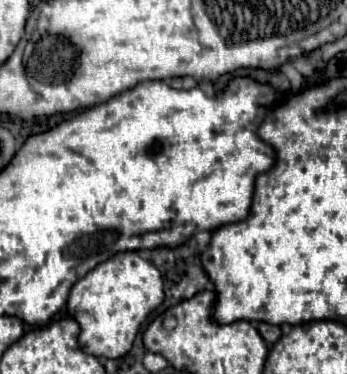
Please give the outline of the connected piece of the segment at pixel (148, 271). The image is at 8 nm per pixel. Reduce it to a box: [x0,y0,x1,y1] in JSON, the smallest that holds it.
[69,251,163,357]

